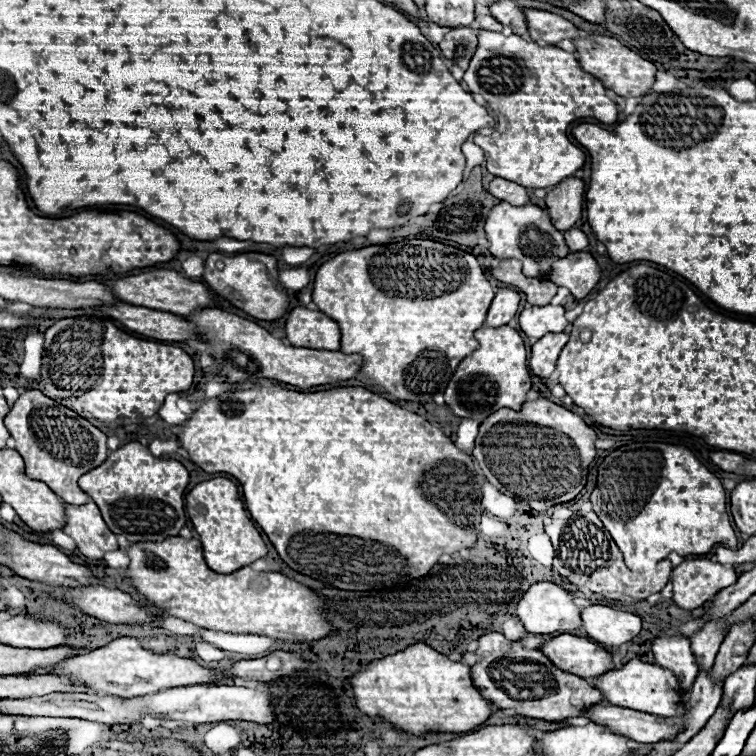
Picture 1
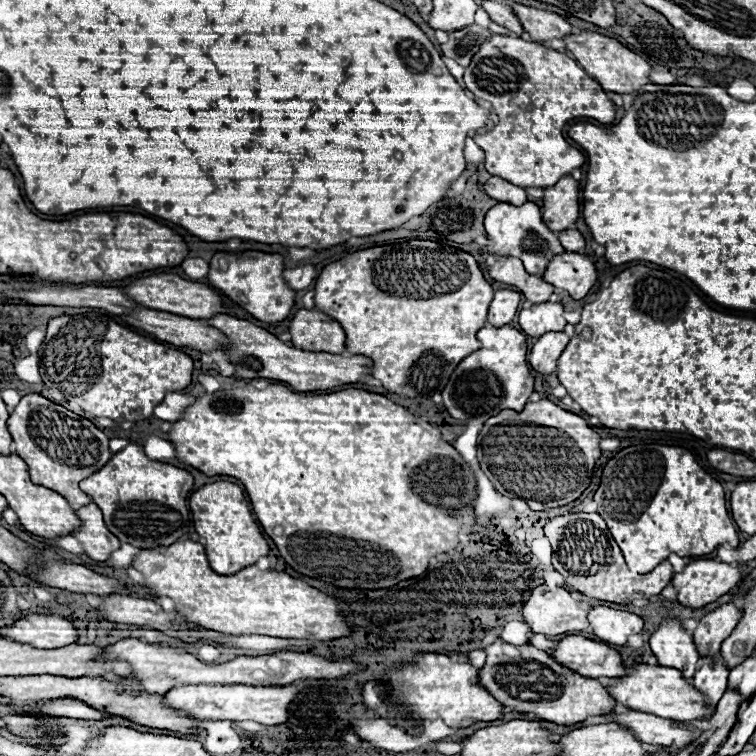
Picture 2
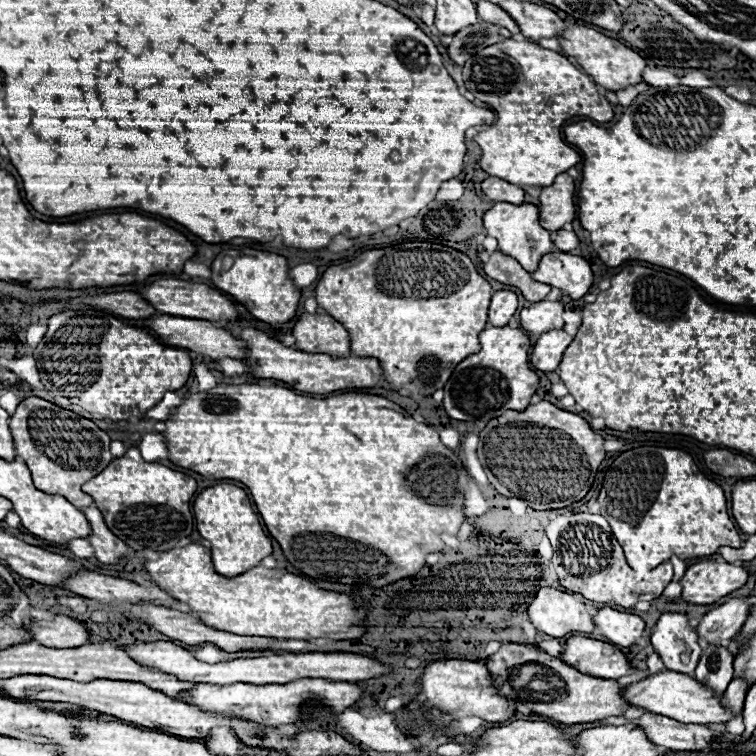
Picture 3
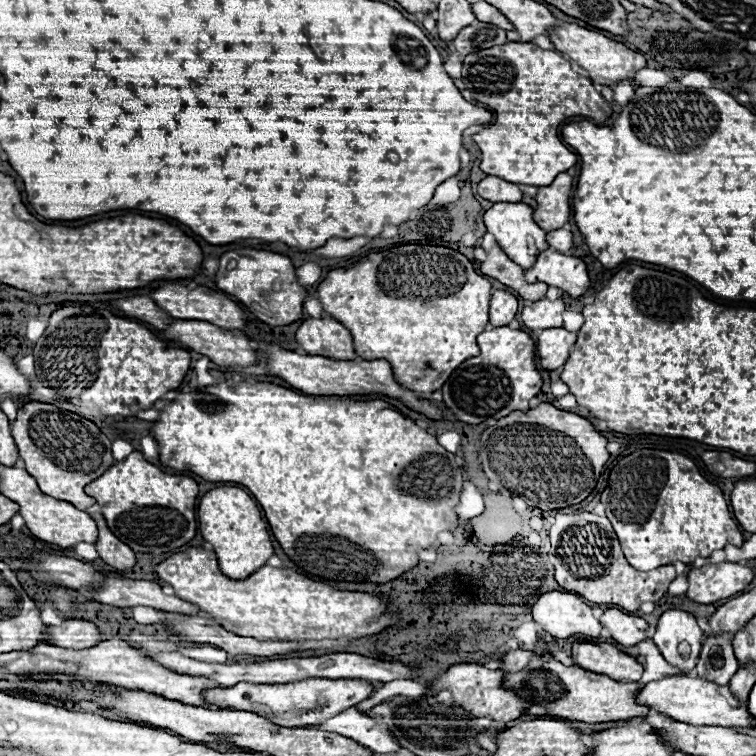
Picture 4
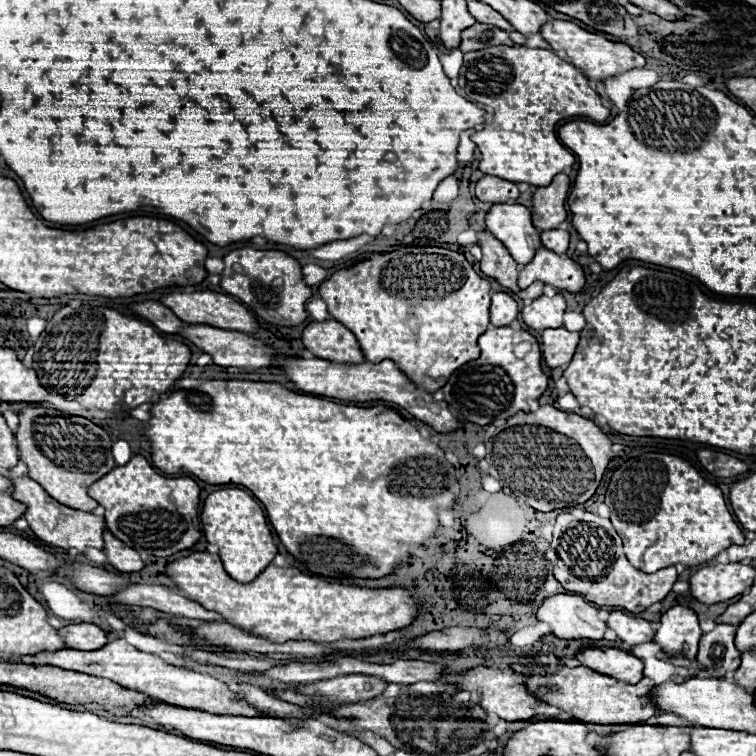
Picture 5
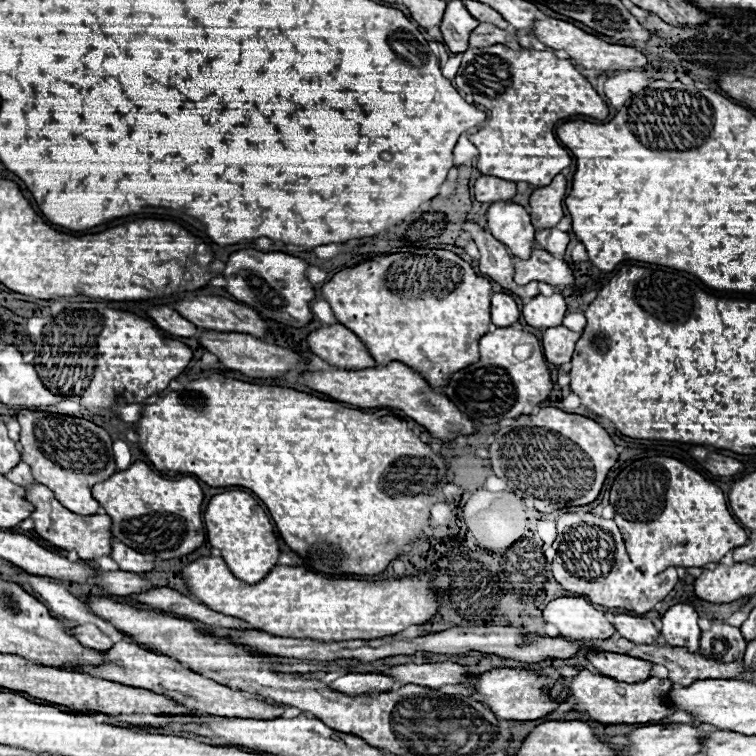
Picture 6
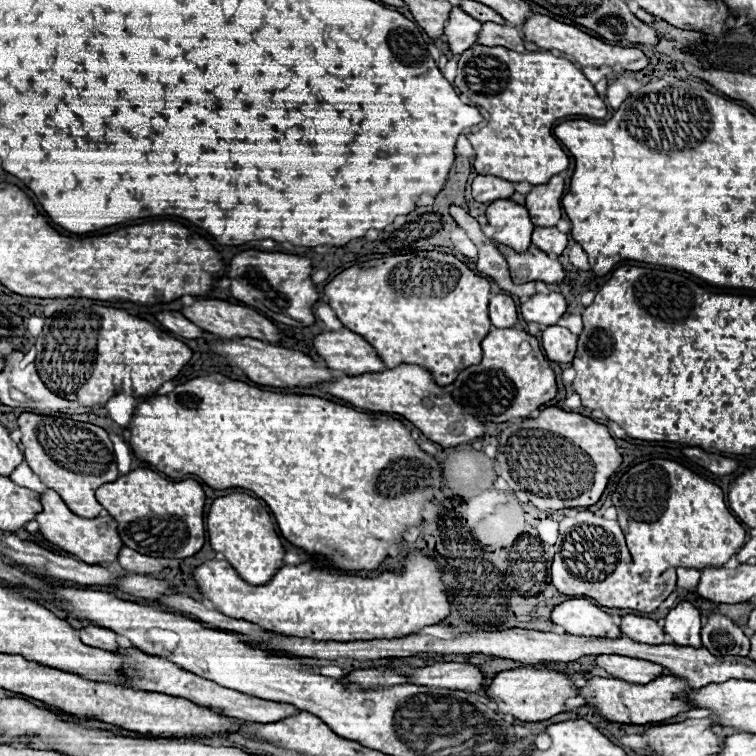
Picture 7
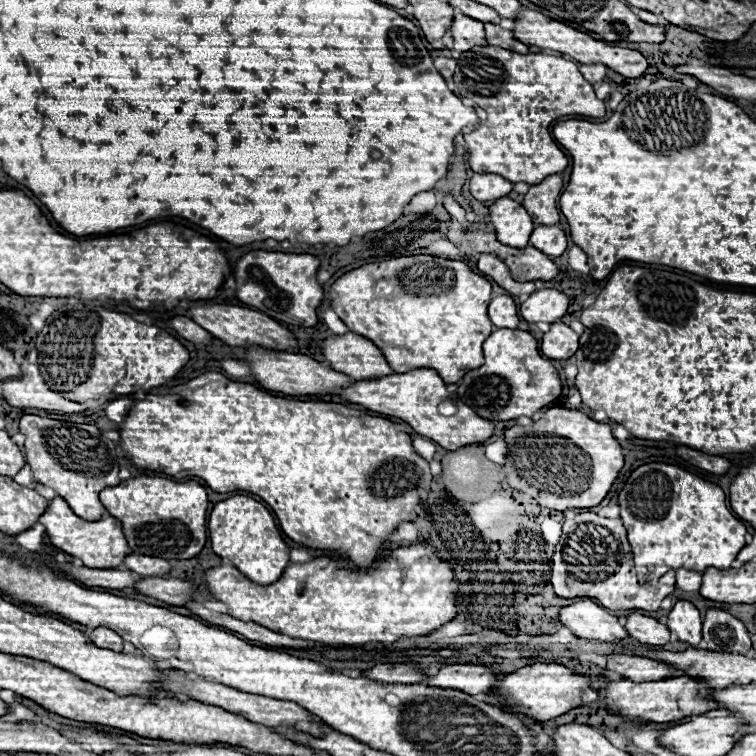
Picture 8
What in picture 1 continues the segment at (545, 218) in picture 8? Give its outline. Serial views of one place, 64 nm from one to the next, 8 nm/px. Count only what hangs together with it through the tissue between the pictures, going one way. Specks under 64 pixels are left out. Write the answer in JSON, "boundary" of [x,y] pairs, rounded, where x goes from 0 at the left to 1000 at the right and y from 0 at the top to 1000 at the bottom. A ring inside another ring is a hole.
{"boundary":[[[759,233],[728,249],[722,259],[722,272],[730,288],[730,296],[738,304],[754,304],[770,288],[772,254],[775,254],[775,243]]]}

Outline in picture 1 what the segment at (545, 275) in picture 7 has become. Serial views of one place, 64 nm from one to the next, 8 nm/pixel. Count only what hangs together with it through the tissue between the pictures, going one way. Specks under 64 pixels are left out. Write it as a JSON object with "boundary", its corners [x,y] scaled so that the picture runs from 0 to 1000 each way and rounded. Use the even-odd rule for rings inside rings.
{"boundary":[[[754,333],[749,341],[733,347],[725,370],[746,378],[762,394],[772,394],[794,370],[794,354],[780,333]]]}

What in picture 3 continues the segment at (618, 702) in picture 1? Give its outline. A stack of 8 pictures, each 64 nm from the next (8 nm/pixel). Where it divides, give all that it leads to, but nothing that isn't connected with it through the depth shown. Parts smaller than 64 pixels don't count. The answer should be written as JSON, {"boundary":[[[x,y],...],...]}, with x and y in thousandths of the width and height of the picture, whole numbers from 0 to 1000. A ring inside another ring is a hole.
{"boundary":[[[876,886],[862,894],[854,894],[844,902],[836,902],[823,910],[823,918],[833,934],[841,934],[854,942],[873,944],[873,947],[884,947],[884,950],[905,955],[905,958],[955,958],[968,950],[966,942],[960,942],[952,931],[955,921],[947,921],[942,913],[931,910],[915,894],[892,889],[892,886]]]}

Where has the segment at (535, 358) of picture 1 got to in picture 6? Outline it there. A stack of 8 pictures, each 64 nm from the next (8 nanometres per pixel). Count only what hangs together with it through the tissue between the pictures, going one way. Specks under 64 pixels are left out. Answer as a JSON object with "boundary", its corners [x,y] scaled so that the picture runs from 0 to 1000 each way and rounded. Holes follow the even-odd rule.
{"boundary":[[[746,431],[722,434],[717,444],[717,460],[720,460],[722,476],[733,484],[743,484],[754,479],[759,471],[759,455],[765,447],[767,447],[765,439],[754,439]]]}

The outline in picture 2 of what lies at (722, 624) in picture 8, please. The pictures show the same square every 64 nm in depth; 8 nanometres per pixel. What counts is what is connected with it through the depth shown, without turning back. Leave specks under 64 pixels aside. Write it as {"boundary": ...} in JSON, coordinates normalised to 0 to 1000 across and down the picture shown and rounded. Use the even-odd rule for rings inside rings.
{"boundary":[[[952,865],[942,870],[929,870],[926,881],[918,892],[918,910],[937,923],[937,934],[947,937],[950,926],[960,915],[963,907],[963,884],[952,876]]]}

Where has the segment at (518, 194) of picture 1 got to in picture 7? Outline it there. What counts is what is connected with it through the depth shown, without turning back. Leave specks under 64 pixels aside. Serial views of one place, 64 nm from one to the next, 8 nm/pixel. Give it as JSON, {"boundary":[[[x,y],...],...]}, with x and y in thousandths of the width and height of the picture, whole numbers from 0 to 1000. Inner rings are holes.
{"boundary":[[[630,233],[624,241],[624,259],[632,267],[653,267],[653,265],[667,265],[680,257],[680,243],[656,235],[656,233]]]}

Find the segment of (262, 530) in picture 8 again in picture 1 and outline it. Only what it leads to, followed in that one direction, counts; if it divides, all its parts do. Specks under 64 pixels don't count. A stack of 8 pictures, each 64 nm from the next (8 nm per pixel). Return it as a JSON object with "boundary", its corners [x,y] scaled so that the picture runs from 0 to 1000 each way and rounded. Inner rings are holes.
{"boundary":[[[280,632],[265,638],[246,653],[246,677],[257,693],[257,701],[265,706],[270,741],[288,759],[307,759],[320,749],[349,738],[354,730],[339,693],[323,672],[325,669],[317,661],[312,640],[302,632]]]}

